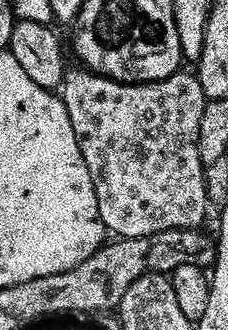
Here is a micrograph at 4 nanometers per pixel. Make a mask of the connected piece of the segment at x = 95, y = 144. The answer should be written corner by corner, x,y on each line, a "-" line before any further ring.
82,66
64,71
61,99
65,110
69,110
69,122
73,122
73,134
77,134
77,142
81,146
81,154
85,158
85,166
89,166
89,174
93,178
93,186
97,194
97,206
103,219
104,229
108,233
116,232
119,238
141,238
142,235
151,235
154,232
173,230
174,228
204,227
203,219
207,216
207,176
205,165
199,153
199,135
201,134
201,118
205,114
209,103
207,96
201,90
198,75
183,76
176,74
167,80
157,80
154,84
125,84
118,80
111,80
107,76
98,76

